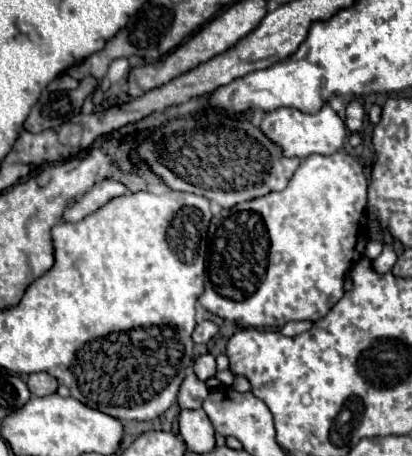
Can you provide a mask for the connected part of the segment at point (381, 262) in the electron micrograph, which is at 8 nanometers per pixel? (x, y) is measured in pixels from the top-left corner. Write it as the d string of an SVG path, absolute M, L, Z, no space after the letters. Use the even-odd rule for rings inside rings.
M382 243L382 253L374 259L374 269L378 273L386 273L392 269L392 265L396 263L396 253L392 249L390 243Z

